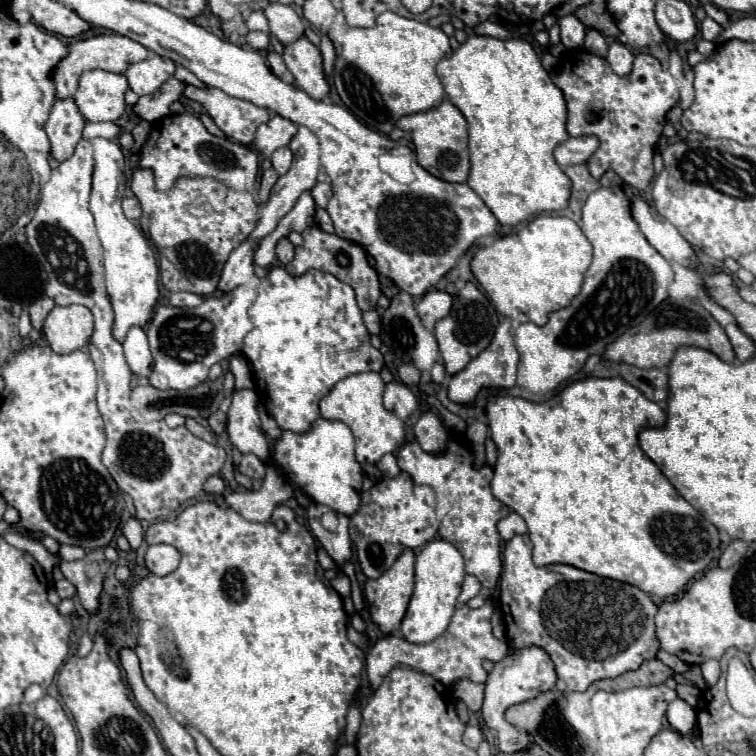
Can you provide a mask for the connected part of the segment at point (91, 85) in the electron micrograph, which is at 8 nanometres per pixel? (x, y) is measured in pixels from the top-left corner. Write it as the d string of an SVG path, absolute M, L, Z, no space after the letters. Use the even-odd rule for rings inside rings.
M94 69L80 77L80 87L74 93L74 101L86 121L116 121L126 109L126 89L128 81L122 73Z

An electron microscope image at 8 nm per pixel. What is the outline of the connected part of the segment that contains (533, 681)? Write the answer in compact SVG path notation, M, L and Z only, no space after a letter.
M528 647L528 649L516 649L512 655L506 655L502 661L494 665L494 669L488 675L486 681L486 691L484 691L484 703L482 703L482 717L488 729L496 731L498 737L498 749L502 753L518 753L518 751L528 751L532 749L534 741L530 735L520 733L516 727L506 723L504 711L510 705L518 705L522 701L534 699L544 691L550 691L556 683L556 673L554 673L554 663L546 655L544 649L540 647Z

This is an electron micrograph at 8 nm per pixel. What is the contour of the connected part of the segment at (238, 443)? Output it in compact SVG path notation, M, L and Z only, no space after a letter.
M252 389L236 391L232 395L232 407L228 409L226 433L240 453L252 453L266 463L270 457L270 447L268 437L260 427L256 403L258 397Z

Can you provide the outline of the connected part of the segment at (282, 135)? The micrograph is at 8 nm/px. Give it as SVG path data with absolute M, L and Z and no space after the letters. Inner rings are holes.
M274 115L268 123L258 127L254 145L262 155L270 157L276 149L286 147L296 133L298 133L298 127L292 121L280 117L280 115Z

